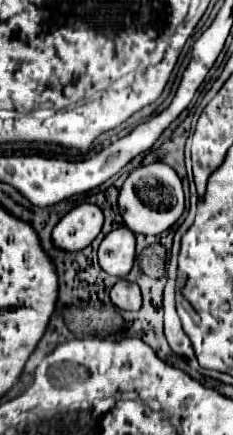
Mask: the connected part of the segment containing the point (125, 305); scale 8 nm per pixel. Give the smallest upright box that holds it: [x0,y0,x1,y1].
[111,280,141,310]

